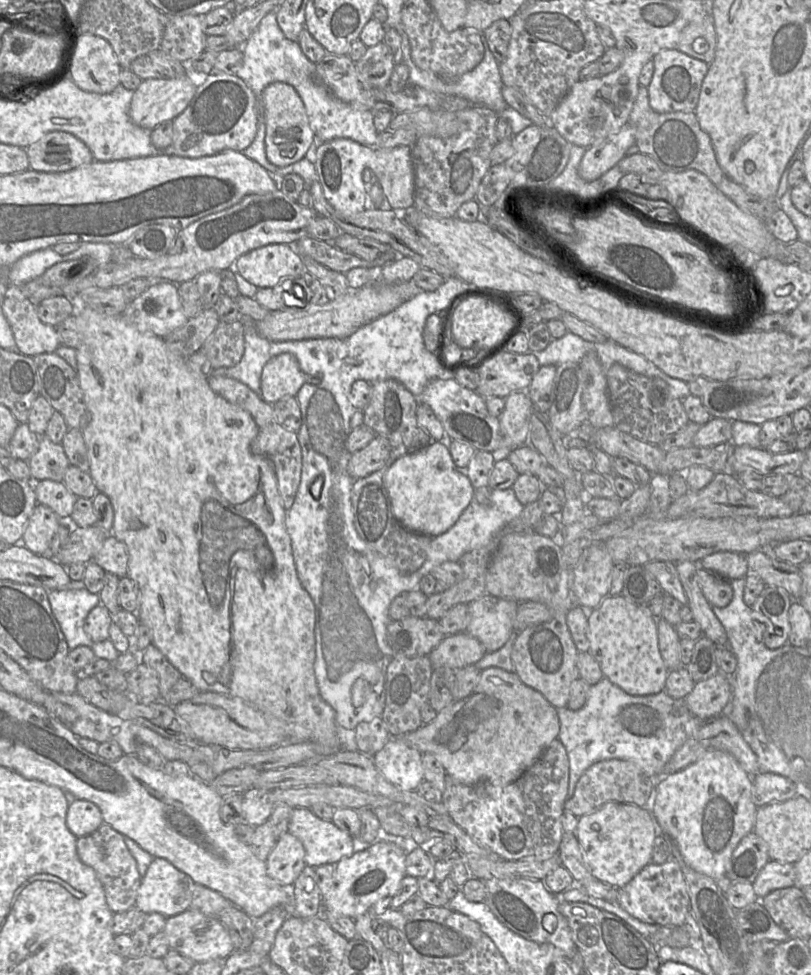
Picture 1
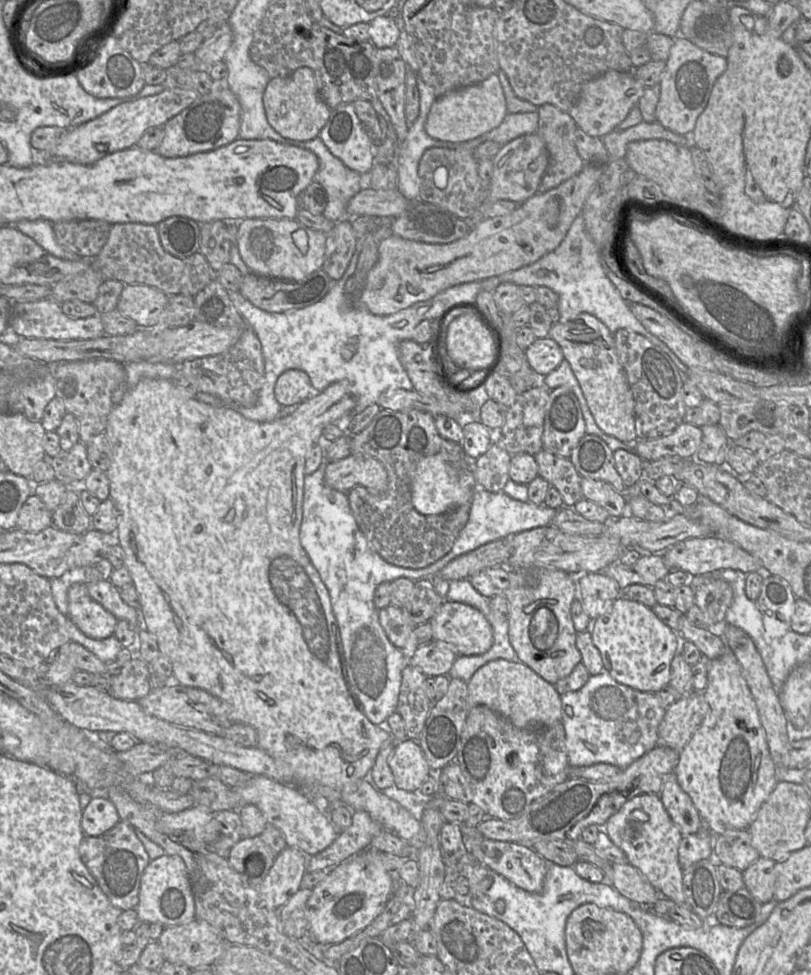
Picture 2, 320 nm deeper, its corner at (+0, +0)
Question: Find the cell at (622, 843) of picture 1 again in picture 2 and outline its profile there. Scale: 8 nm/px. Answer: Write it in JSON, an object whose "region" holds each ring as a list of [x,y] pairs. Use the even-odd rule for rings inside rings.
{"region":[[[659,794],[635,796],[601,829],[625,853],[628,863],[637,868],[662,896],[689,908],[683,890],[683,870],[678,861],[678,847],[683,835],[667,813]]]}

